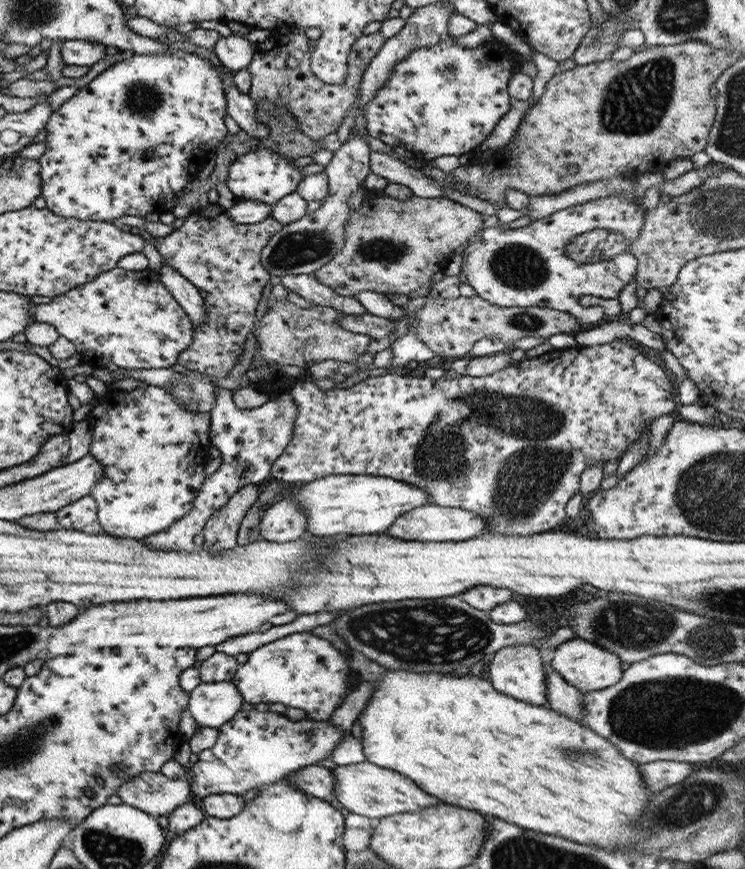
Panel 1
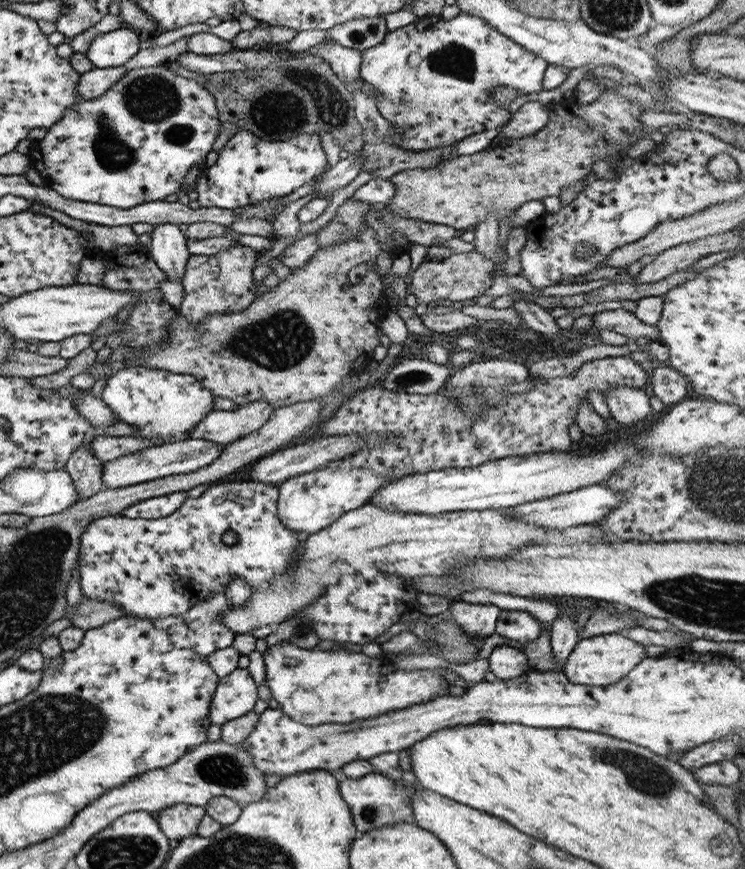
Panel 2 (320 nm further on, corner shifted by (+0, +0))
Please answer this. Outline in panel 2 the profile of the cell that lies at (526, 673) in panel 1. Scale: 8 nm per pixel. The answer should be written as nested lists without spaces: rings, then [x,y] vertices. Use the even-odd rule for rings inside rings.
[[[494,646],[487,660],[488,670],[497,681],[507,682],[511,678],[523,677],[531,670],[526,656],[514,646]]]

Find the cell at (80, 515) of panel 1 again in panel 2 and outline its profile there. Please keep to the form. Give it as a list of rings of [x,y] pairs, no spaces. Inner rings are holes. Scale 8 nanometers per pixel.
[[[89,445],[78,446],[70,454],[64,471],[71,477],[78,500],[89,498],[103,488],[102,461],[90,453]]]

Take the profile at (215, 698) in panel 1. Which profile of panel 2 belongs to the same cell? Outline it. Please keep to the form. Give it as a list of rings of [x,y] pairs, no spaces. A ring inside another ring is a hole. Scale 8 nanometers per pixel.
[[[234,668],[227,676],[218,678],[208,708],[210,724],[223,724],[253,708],[257,686],[246,668]]]

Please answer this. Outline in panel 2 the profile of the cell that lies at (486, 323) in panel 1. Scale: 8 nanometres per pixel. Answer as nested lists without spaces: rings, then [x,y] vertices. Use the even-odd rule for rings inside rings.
[[[624,309],[607,310],[592,314],[592,324],[598,330],[611,330],[626,336],[630,341],[636,338],[648,338],[658,341],[659,331],[656,325],[649,325],[639,321],[633,312]]]

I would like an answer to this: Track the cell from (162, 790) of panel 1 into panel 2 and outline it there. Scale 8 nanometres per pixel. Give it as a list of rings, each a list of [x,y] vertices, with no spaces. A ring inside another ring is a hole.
[[[174,804],[169,808],[160,810],[155,816],[157,826],[168,840],[179,841],[196,834],[199,818],[205,813],[206,810],[202,806]]]

